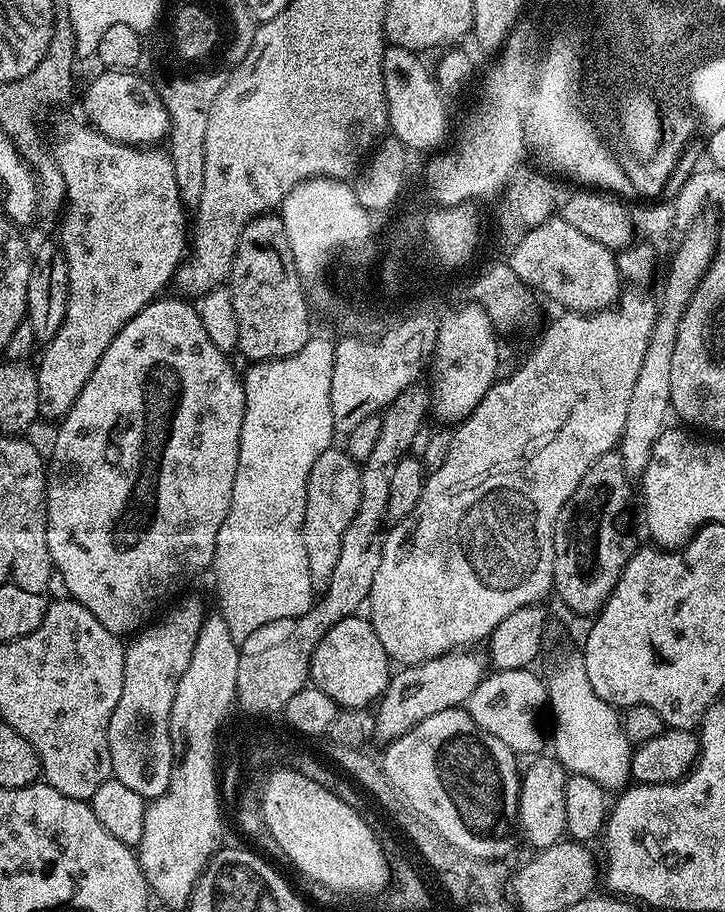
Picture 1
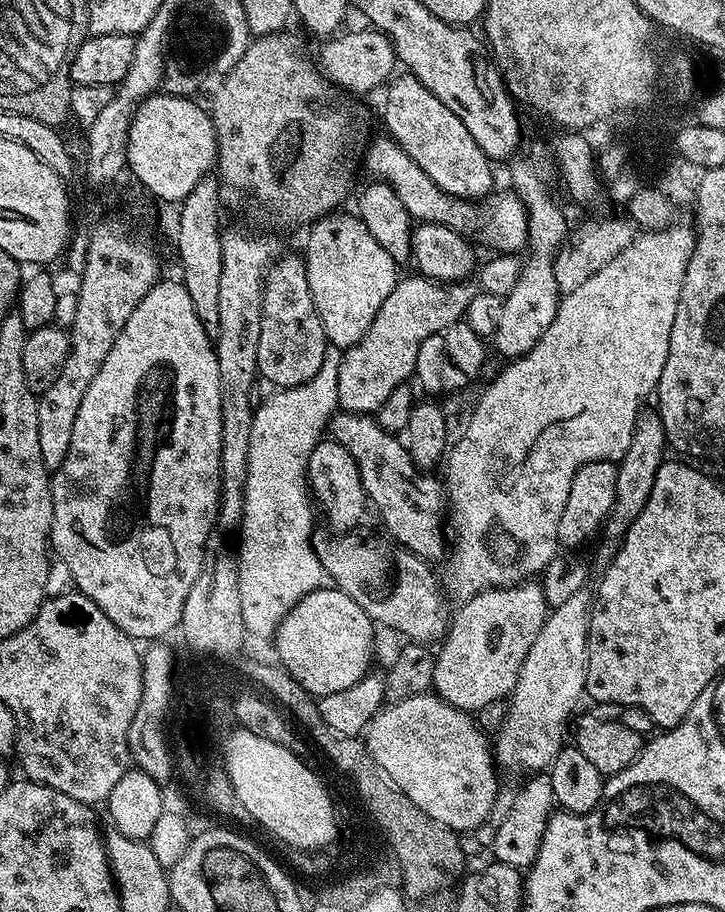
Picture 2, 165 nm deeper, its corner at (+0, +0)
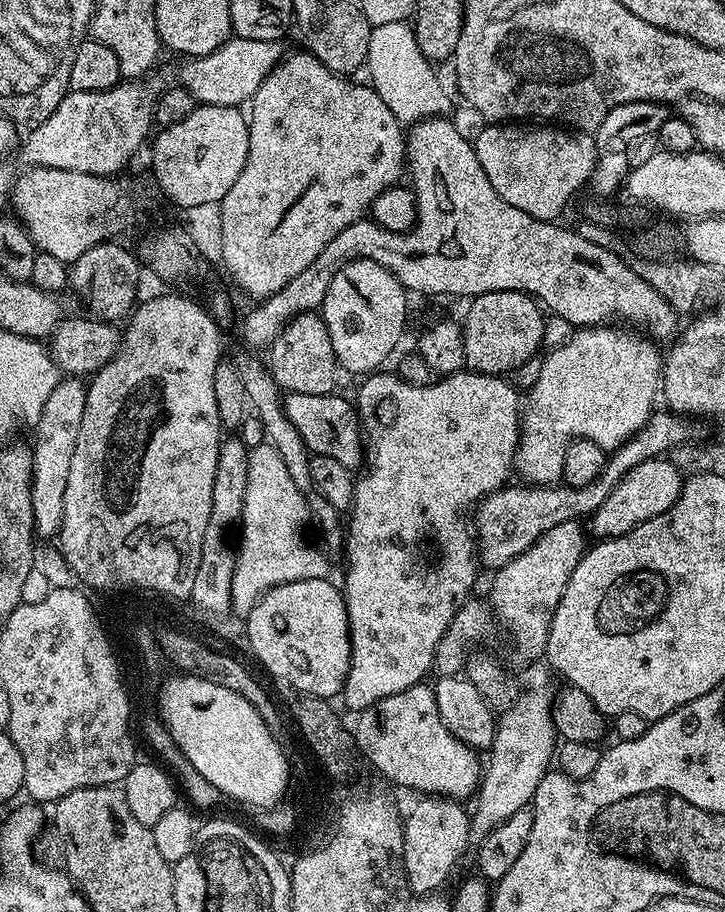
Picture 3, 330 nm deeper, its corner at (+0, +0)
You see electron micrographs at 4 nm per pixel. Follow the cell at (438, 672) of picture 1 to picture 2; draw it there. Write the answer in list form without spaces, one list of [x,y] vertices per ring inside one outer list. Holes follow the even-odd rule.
[[[525,582],[509,588],[485,588],[483,592],[469,595],[465,600],[468,601],[457,612],[455,609],[448,630],[435,653],[432,688],[435,695],[450,706],[476,714],[486,706],[511,697],[522,670],[522,662],[526,662],[526,654],[530,654],[530,646],[534,646],[534,638],[538,638],[550,609],[543,583],[540,582]]]

